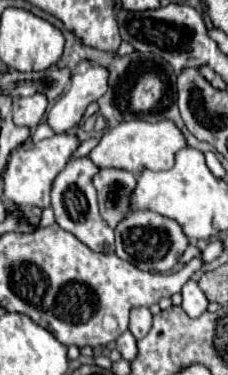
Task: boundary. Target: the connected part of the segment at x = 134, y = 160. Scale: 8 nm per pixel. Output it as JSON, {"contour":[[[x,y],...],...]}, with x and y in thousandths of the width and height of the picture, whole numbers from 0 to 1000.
{"contour":[[[575,317],[548,328],[522,328],[513,339],[487,339],[452,355],[425,392],[390,408],[390,424],[434,445],[504,445],[548,451],[575,461],[610,461],[618,451],[662,456],[724,456],[750,451],[768,435],[768,408],[785,397],[820,392],[803,355],[768,339],[759,323],[689,323],[654,328],[627,317]]]}

